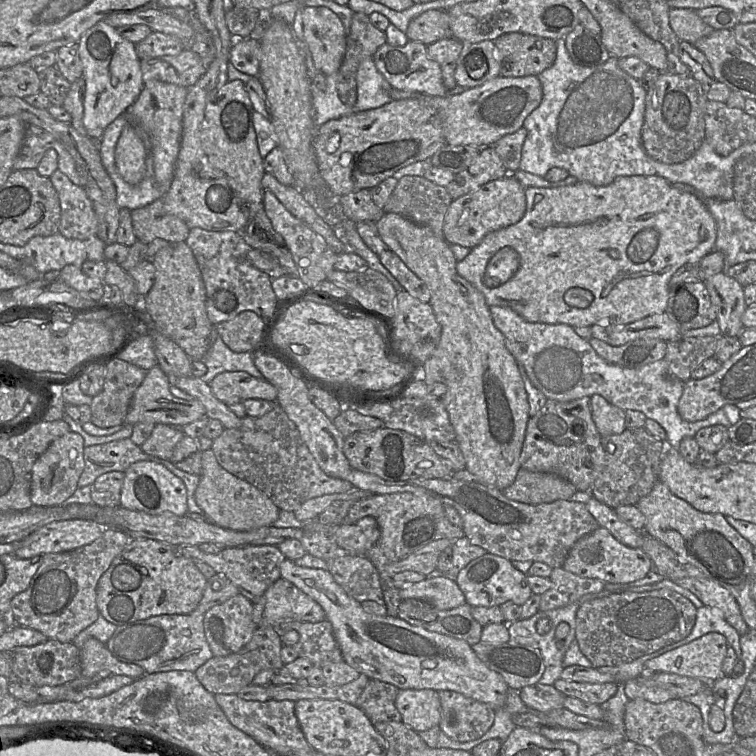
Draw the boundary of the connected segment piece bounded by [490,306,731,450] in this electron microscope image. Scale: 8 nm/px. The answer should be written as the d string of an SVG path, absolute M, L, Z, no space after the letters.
M491 306L490 311L494 325L504 335L506 347L518 367L524 368L532 385L547 399L568 402L599 394L624 411L641 411L648 419L658 422L666 432L666 447L678 450L682 439L694 437L701 428L712 425L728 428L731 425L723 408L696 422L683 420L677 406L684 382L672 375L664 358L640 368L623 368L601 358L589 340L580 337L570 325L528 322L512 309L502 306Z

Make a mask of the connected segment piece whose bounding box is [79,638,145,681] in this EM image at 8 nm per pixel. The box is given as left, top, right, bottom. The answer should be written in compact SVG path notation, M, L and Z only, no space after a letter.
M95 638L87 639L80 651L81 675L98 678L98 681L109 675L123 675L133 679L142 677L144 670L133 663L125 663L116 658L106 644Z

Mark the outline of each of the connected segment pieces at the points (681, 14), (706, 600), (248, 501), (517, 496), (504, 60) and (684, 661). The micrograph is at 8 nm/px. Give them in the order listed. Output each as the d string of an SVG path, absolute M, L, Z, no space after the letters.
M671 8L669 22L680 41L695 44L699 39L710 35L714 29L706 24L694 9Z
M686 577L670 580L690 590L704 605L719 612L740 636L750 631L741 615L736 599L719 583L708 577Z
M212 450L203 451L201 463L202 471L195 491L195 500L208 520L235 531L251 531L271 526L277 520L280 509L273 501L249 482L225 470Z
M521 467L515 481L502 492L510 500L537 505L569 500L576 491L572 483L558 475L531 472Z
M511 32L495 41L500 76L538 76L556 60L556 41L536 35Z
M709 632L646 661L644 670L673 673L700 680L716 680L722 675L721 664L727 647L725 636L718 632Z

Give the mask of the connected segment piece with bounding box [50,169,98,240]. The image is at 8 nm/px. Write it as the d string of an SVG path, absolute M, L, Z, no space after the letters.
M58 169L50 176L50 180L61 208L58 232L66 238L79 240L96 235L98 220L84 187L75 185Z

